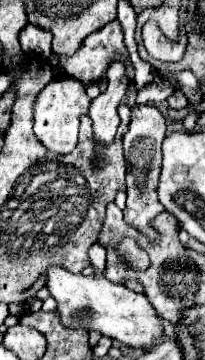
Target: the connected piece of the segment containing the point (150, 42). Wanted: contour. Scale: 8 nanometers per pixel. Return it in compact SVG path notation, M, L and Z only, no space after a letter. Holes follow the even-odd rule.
M146 22L144 28L142 28L142 36L144 36L144 46L146 46L148 54L158 58L158 60L166 60L166 62L178 62L184 56L184 50L186 50L188 43L188 35L184 30L180 31L180 40L178 42L170 42L160 32L156 22ZM164 46L168 46L168 48L174 46L174 50L164 50Z

